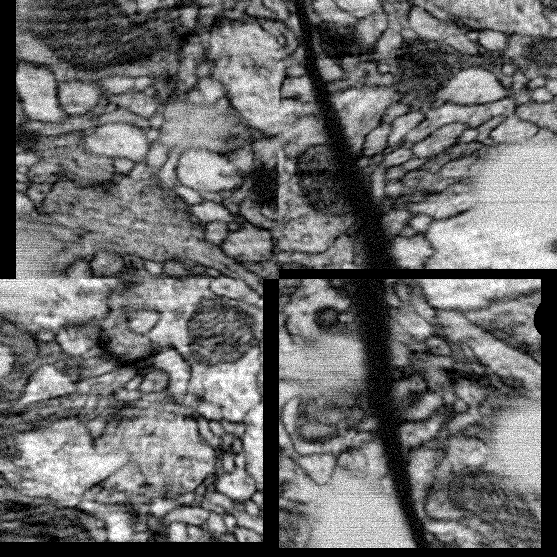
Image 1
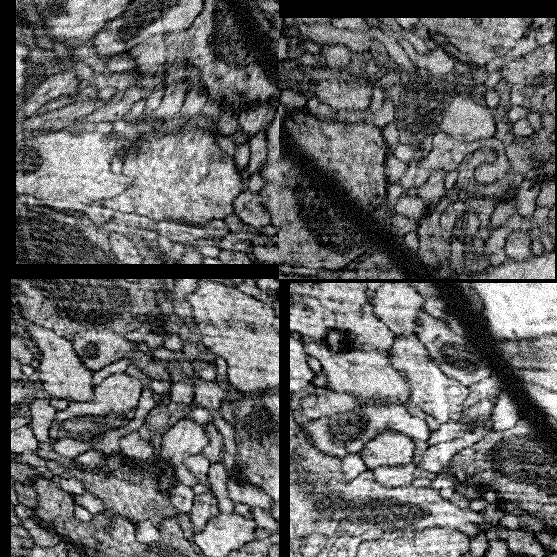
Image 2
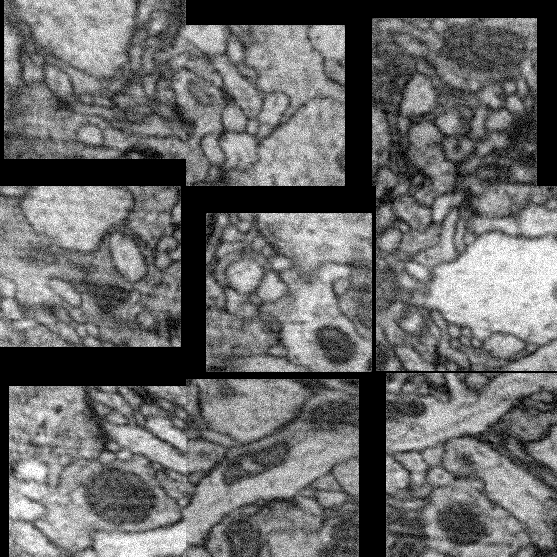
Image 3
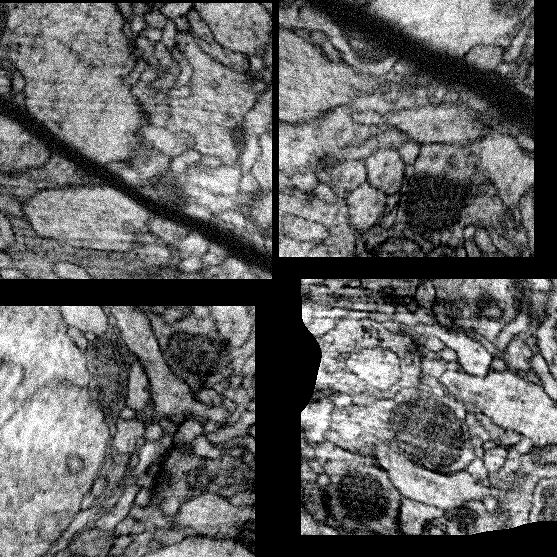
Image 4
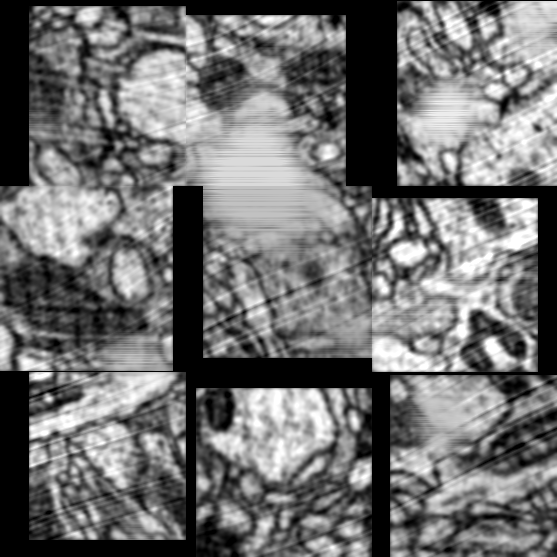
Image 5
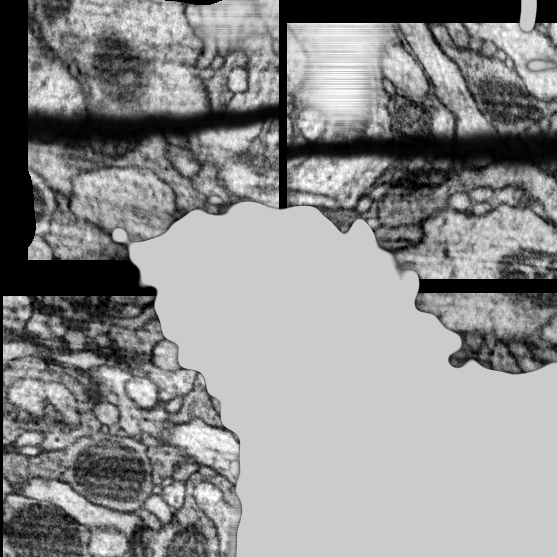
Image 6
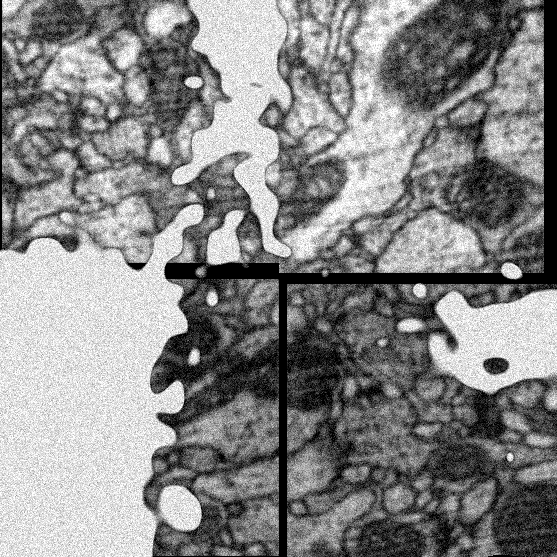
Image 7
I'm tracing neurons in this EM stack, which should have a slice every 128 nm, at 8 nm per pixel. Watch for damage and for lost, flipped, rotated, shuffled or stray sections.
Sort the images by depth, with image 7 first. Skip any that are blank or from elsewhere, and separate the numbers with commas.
7, 6, 4, 3, 5, 1, 2

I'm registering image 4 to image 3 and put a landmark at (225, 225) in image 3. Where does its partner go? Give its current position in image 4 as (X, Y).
(214, 203)

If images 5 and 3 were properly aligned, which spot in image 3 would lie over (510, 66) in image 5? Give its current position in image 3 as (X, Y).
(277, 91)

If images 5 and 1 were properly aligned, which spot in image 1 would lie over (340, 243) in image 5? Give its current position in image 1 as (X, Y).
(148, 174)

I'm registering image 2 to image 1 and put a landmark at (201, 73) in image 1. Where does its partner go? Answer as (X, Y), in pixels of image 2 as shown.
(201, 340)

